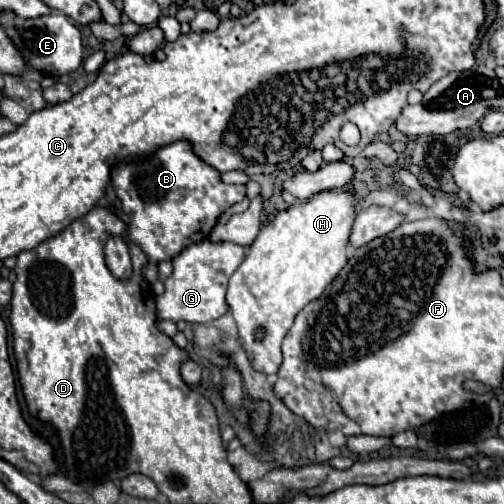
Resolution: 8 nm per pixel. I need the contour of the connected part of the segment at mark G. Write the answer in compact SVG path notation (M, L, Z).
M200 241L196 245L186 247L178 257L172 259L174 271L164 281L166 291L156 297L156 315L158 321L186 321L186 323L210 323L222 317L228 311L224 301L226 285L230 275L244 259L244 247L236 243L210 243Z

